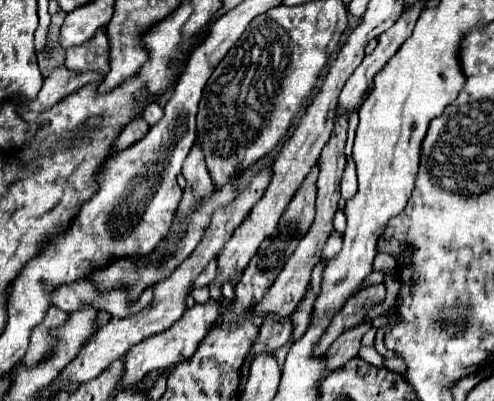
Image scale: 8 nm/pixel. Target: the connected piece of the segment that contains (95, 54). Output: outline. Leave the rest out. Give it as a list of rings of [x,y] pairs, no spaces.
[[[99,31],[93,39],[87,41],[87,45],[71,47],[65,57],[65,65],[73,71],[107,71],[107,59],[109,59],[109,43],[107,33]]]

